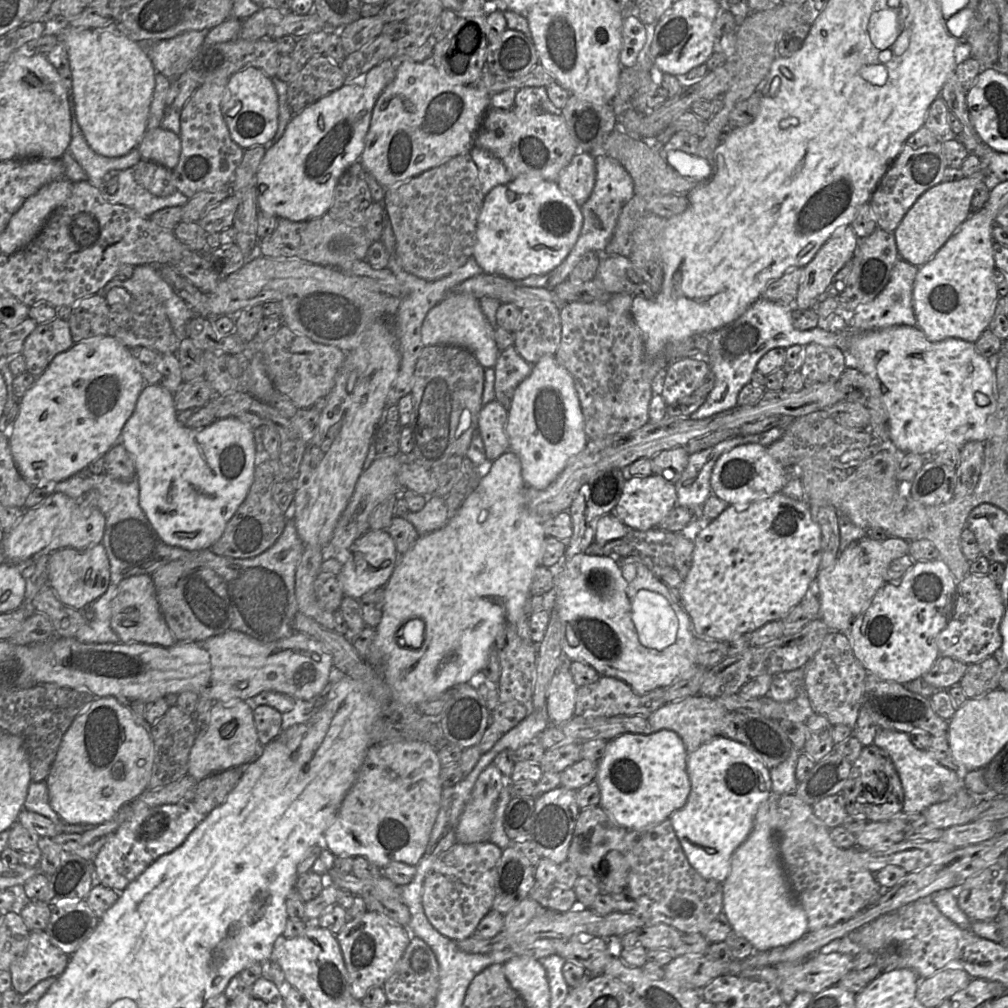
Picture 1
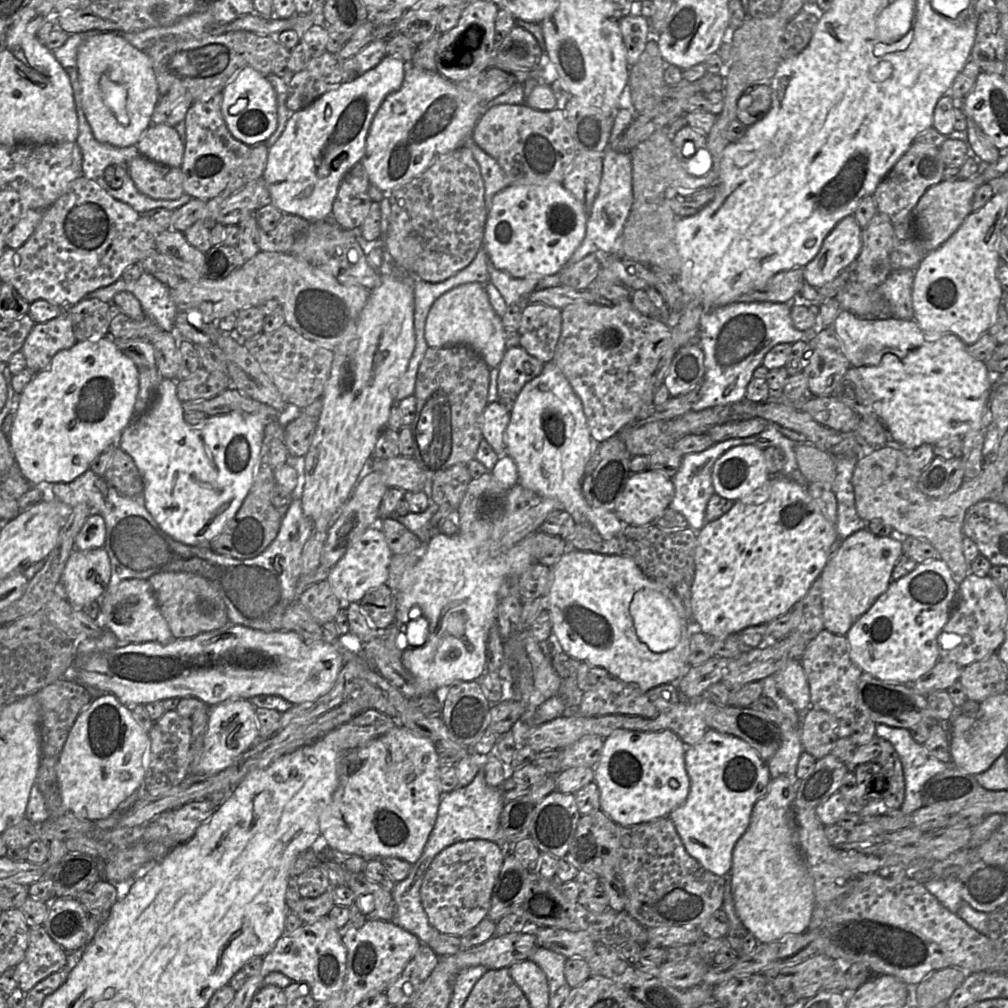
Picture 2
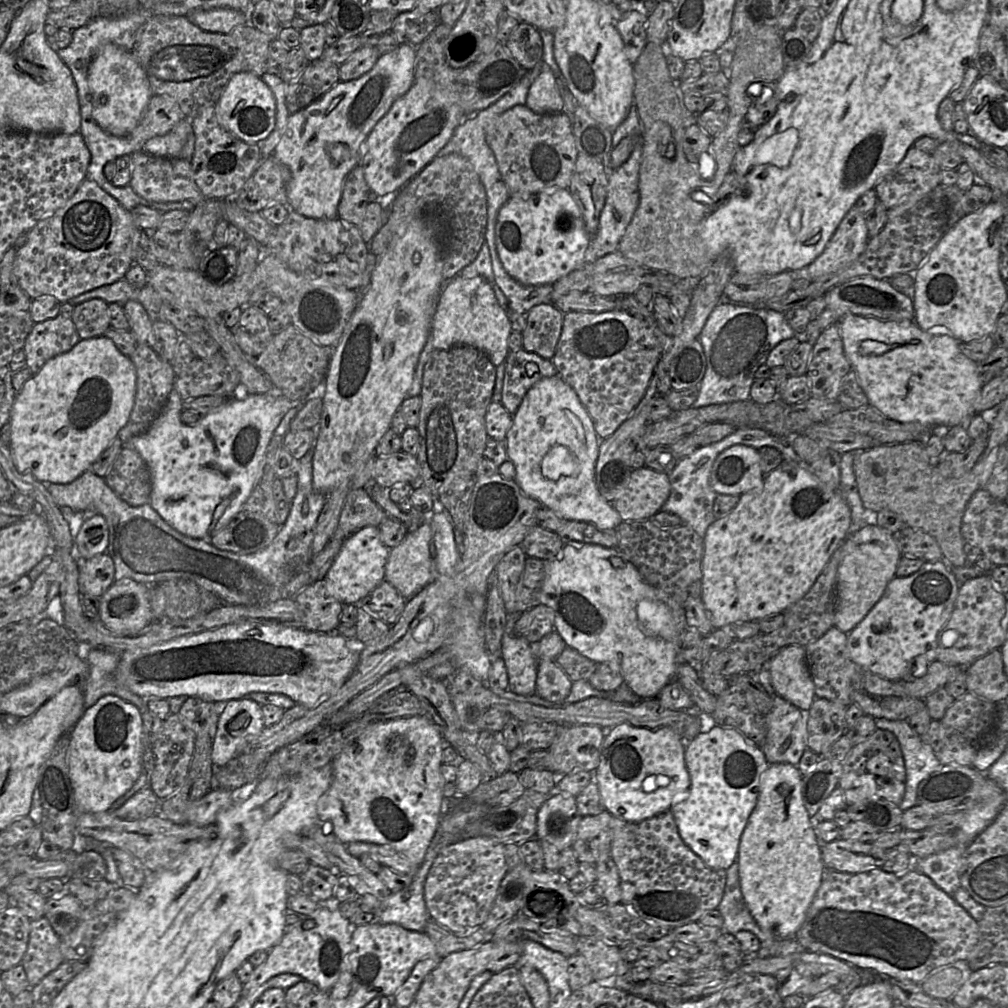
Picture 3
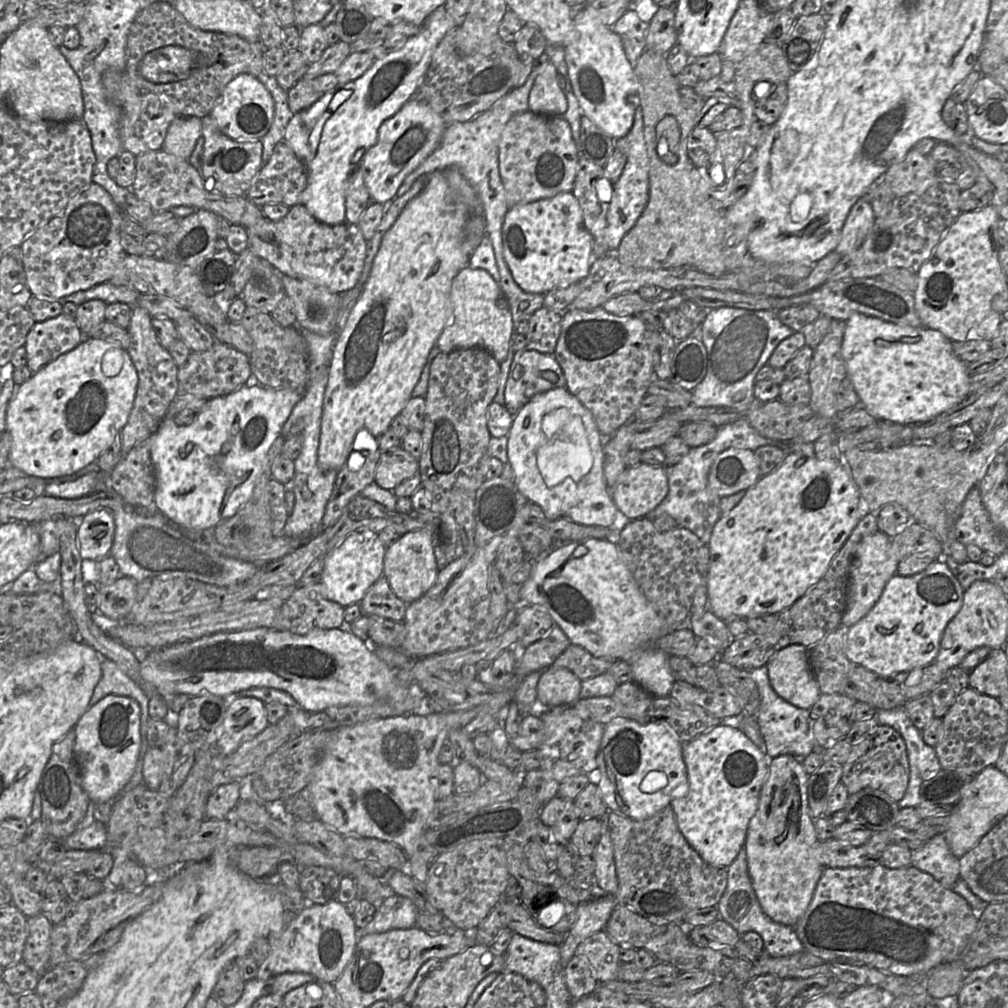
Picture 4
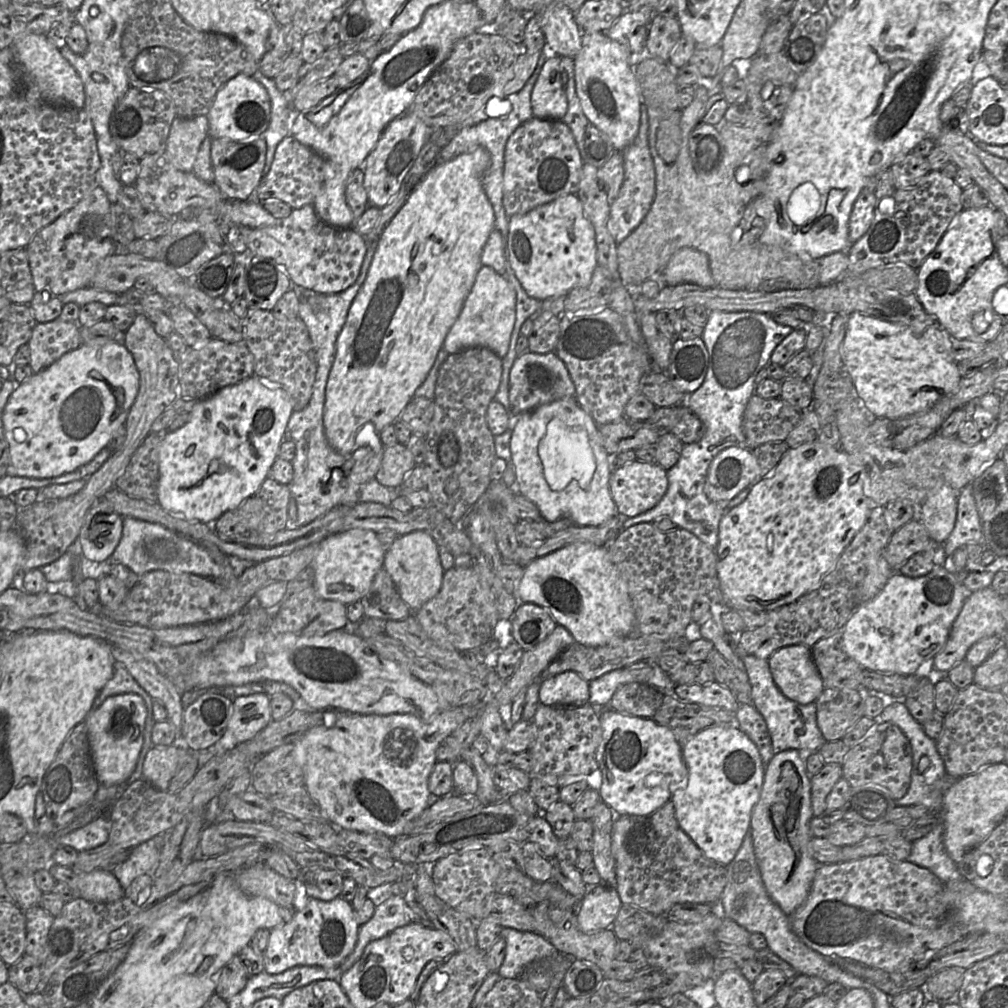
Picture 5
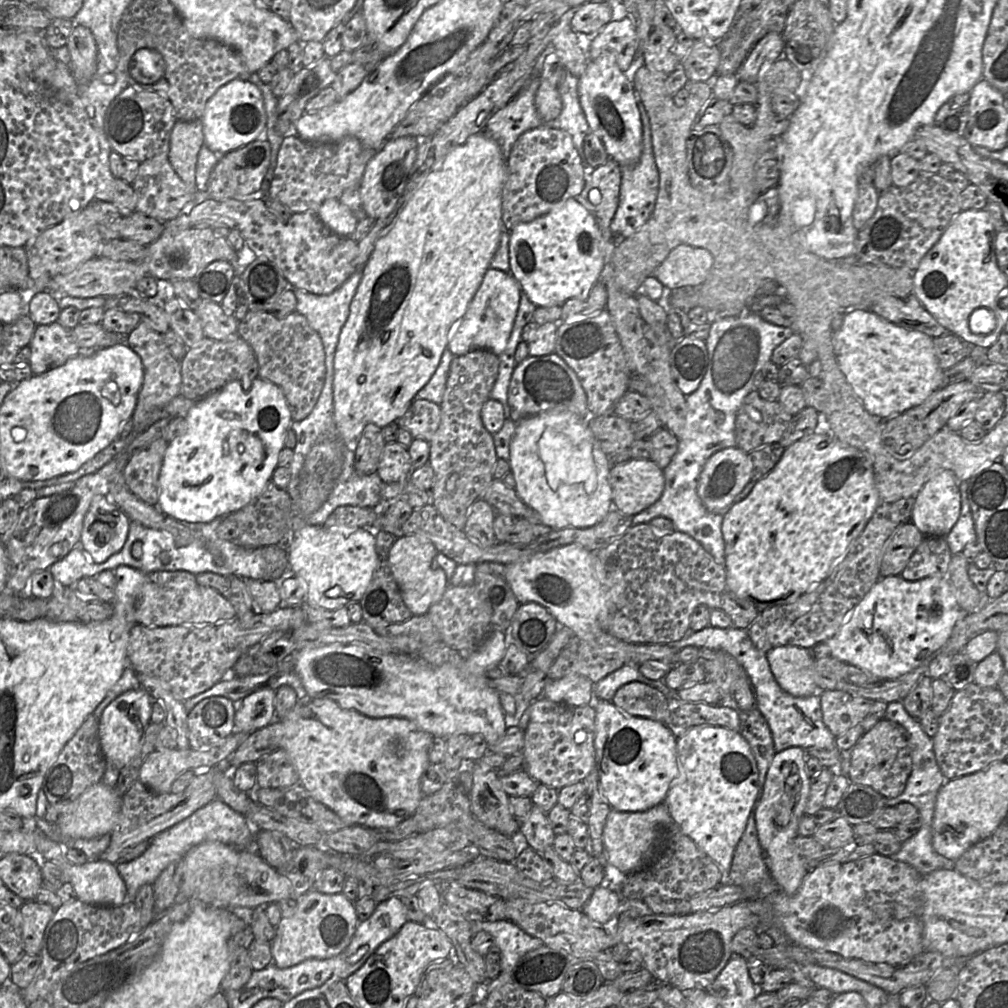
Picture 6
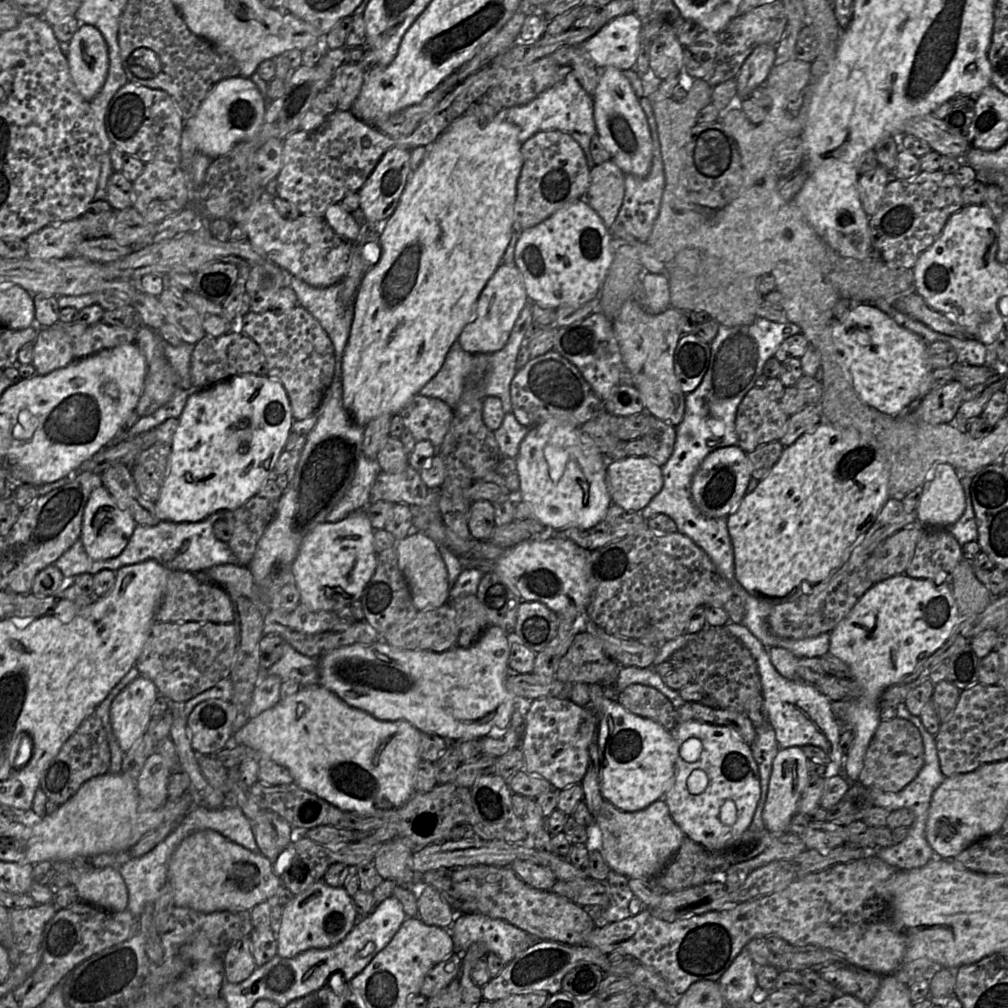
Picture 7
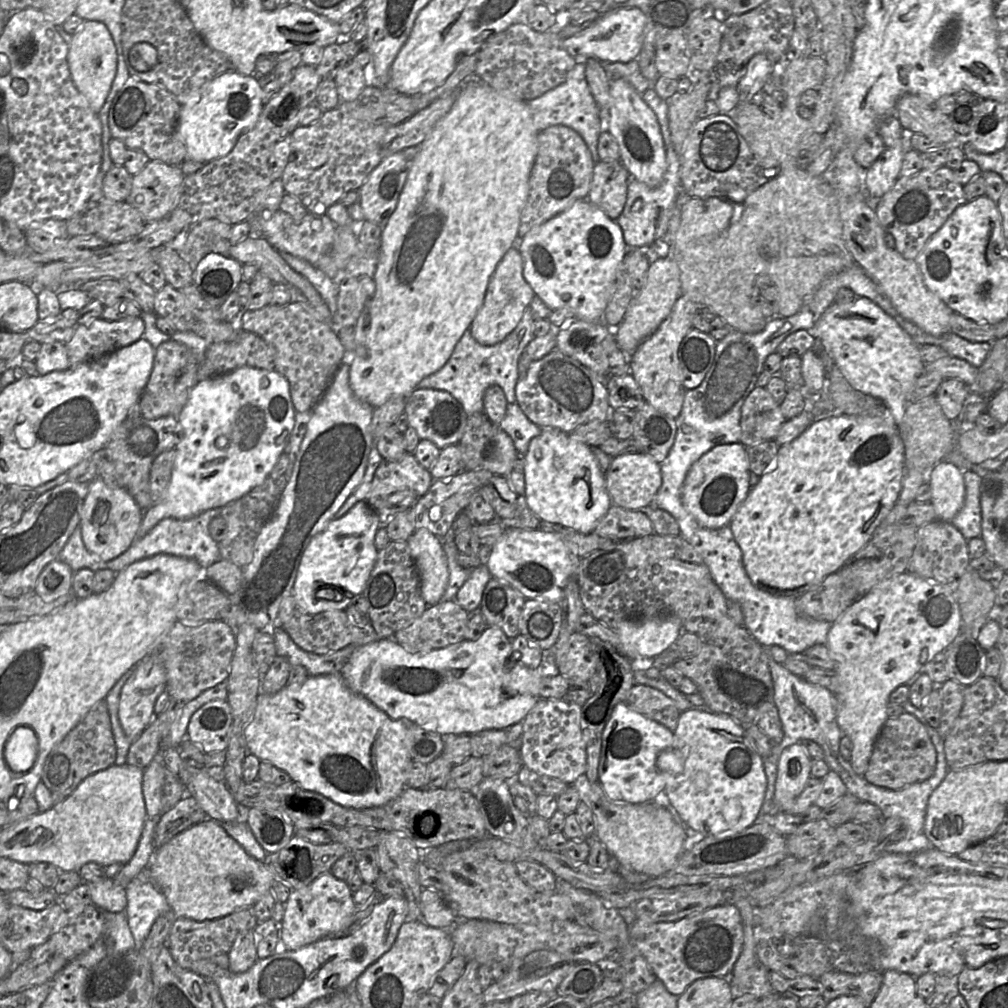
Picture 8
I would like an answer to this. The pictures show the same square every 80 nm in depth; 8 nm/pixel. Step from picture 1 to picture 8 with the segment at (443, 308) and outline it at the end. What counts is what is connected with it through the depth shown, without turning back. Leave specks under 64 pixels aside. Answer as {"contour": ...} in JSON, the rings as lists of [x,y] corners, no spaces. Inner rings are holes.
{"contour":[[[510,247],[490,278],[484,302],[469,327],[471,335],[484,346],[501,342],[519,324],[524,311],[529,308],[535,296],[523,276],[523,258],[519,250]]]}

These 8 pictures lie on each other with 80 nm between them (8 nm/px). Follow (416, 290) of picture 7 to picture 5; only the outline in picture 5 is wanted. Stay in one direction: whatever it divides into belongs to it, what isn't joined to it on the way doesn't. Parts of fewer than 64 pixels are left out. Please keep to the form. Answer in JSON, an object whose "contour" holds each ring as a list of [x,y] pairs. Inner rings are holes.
{"contour":[[[478,148],[473,152],[460,154],[449,161],[437,163],[412,189],[403,206],[381,233],[366,278],[349,308],[346,321],[338,335],[334,360],[325,389],[324,434],[328,444],[338,453],[351,456],[357,449],[356,438],[363,425],[372,424],[375,431],[380,433],[386,426],[393,424],[414,397],[415,390],[426,379],[438,352],[442,349],[445,337],[457,320],[465,299],[475,283],[477,273],[483,266],[481,263],[482,250],[490,233],[495,229],[494,210],[482,187],[482,178],[489,164],[490,154],[484,148]]]}

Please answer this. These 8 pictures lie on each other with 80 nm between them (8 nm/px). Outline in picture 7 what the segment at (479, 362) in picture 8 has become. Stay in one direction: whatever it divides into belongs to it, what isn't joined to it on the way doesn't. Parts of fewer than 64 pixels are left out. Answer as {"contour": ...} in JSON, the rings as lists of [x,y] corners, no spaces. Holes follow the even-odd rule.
{"contour":[[[528,302],[515,322],[506,345],[494,353],[469,353],[456,340],[449,349],[441,369],[421,389],[422,392],[419,392],[419,394],[440,399],[451,408],[455,408],[466,385],[476,377],[480,380],[480,387],[484,393],[484,397],[495,396],[500,398],[505,414],[512,412],[510,386],[517,372],[516,359],[519,349],[524,342],[526,331],[532,322],[532,303]]]}

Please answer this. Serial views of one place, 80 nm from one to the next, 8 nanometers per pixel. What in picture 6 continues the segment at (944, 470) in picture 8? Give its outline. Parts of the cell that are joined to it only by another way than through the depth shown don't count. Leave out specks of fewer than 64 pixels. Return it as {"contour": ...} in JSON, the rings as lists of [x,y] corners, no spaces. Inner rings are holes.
{"contour":[[[951,470],[932,477],[916,496],[912,522],[925,536],[945,537],[961,512],[959,481]]]}

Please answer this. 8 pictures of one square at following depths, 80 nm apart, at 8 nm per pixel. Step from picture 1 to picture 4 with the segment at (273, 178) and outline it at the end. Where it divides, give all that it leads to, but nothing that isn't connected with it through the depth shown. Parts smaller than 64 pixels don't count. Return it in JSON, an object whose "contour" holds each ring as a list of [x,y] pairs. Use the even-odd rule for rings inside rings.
{"contour":[[[444,5],[431,13],[420,32],[409,38],[403,45],[374,60],[370,68],[358,79],[338,84],[308,108],[294,113],[286,127],[284,142],[304,163],[307,170],[307,186],[301,195],[301,204],[318,221],[336,225],[345,222],[345,192],[350,174],[359,168],[365,152],[377,142],[378,129],[382,122],[393,116],[417,91],[431,62],[432,55],[445,36],[462,20],[455,20]]]}

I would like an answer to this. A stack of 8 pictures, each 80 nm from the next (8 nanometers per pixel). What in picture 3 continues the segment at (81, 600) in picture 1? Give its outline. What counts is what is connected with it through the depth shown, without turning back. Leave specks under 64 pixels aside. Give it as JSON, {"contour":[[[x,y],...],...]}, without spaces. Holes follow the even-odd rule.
{"contour":[[[99,554],[83,562],[79,560],[79,589],[81,596],[101,595],[114,582],[115,566],[109,554]]]}

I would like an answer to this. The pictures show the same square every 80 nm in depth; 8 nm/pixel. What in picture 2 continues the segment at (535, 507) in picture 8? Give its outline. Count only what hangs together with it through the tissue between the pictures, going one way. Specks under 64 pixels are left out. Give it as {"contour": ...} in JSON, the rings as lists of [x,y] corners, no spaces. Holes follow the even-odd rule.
{"contour":[[[553,361],[544,363],[542,372],[524,385],[510,411],[510,421],[505,430],[506,454],[516,463],[518,483],[541,496],[558,500],[572,515],[575,524],[590,523],[602,538],[609,540],[618,536],[624,523],[614,511],[591,507],[582,494],[582,480],[595,444],[599,443],[592,440],[581,399]]]}

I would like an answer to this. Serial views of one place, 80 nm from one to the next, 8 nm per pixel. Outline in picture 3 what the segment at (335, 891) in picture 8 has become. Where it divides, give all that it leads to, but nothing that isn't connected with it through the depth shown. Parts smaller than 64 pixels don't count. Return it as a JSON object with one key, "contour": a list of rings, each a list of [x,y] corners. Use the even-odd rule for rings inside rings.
{"contour":[[[333,904],[320,905],[310,915],[301,916],[301,920],[288,929],[286,924],[286,933],[282,939],[269,951],[266,961],[256,967],[250,979],[243,984],[242,995],[283,973],[299,975],[321,990],[329,992],[353,950],[352,930],[350,920],[344,918]]]}

